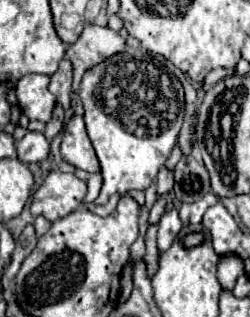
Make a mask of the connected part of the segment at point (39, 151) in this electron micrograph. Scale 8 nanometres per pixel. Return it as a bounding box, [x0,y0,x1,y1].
[16,131,50,165]

